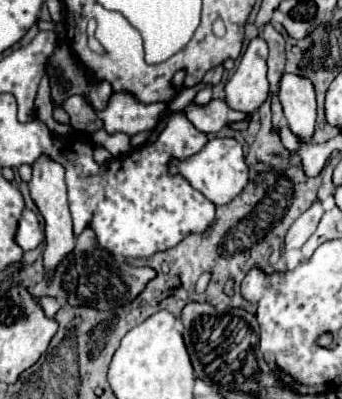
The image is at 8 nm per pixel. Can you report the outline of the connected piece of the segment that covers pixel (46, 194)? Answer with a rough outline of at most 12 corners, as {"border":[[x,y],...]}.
{"border":[[33,163],[31,199],[45,219],[45,267],[75,247],[65,167]]}

